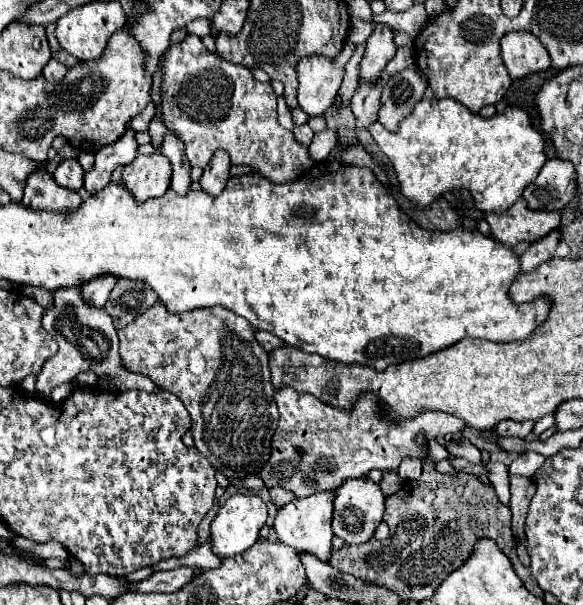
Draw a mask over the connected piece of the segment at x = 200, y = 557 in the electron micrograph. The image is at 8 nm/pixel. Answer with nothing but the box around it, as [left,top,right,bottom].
[180,538,218,568]

